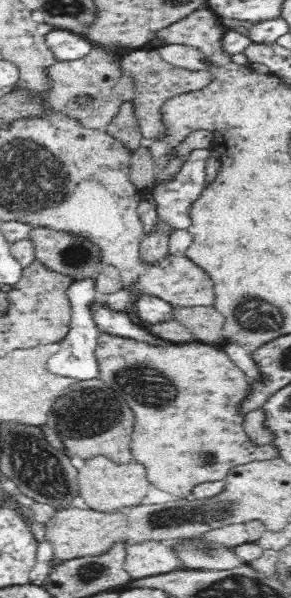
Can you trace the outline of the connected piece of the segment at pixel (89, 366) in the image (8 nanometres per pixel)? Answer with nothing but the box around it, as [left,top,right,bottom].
[45,280,101,381]

